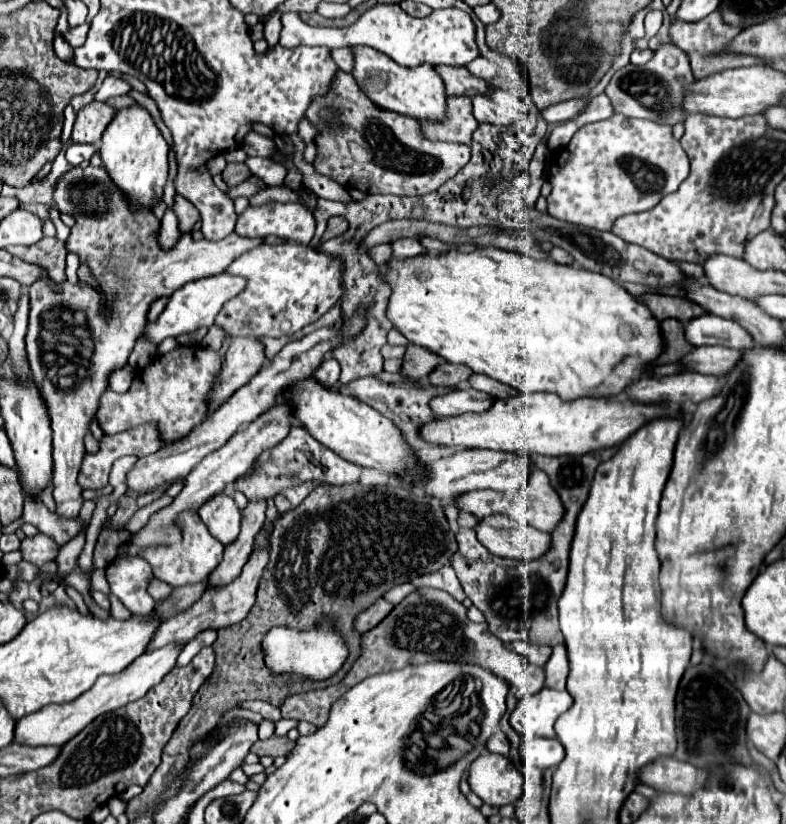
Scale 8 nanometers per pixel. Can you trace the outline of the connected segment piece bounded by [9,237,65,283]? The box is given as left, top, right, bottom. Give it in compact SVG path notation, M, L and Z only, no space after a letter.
M43 237L39 243L31 247L11 247L13 255L21 257L23 261L35 263L39 267L49 269L53 281L65 281L65 247L55 237Z

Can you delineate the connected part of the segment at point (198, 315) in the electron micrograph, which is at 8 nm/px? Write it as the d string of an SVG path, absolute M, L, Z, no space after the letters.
M227 273L203 277L203 279L197 279L197 281L189 281L187 285L173 291L173 295L169 297L163 313L155 321L145 323L145 329L143 329L141 337L145 341L153 343L153 345L161 345L161 341L167 339L167 337L179 337L183 333L193 333L201 327L211 327L213 321L215 321L215 315L221 311L223 303L233 299L243 287L245 287L245 279L229 277Z

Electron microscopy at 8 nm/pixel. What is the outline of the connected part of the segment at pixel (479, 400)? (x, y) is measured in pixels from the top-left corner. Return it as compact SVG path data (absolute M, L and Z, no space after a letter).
M469 387L469 389L451 391L445 395L435 395L429 401L429 407L435 417L453 417L453 415L461 415L467 411L481 413L481 411L489 409L489 403L493 403L491 395Z

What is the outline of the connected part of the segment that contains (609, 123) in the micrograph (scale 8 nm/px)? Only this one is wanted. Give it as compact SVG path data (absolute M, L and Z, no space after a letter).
M613 115L605 121L589 123L581 127L567 147L559 151L549 167L547 181L551 183L551 195L547 197L547 213L575 225L585 225L599 231L611 231L613 223L621 215L641 213L653 209L665 195L673 193L689 175L689 159L681 143L673 137L671 125L659 125L649 119L631 119Z

